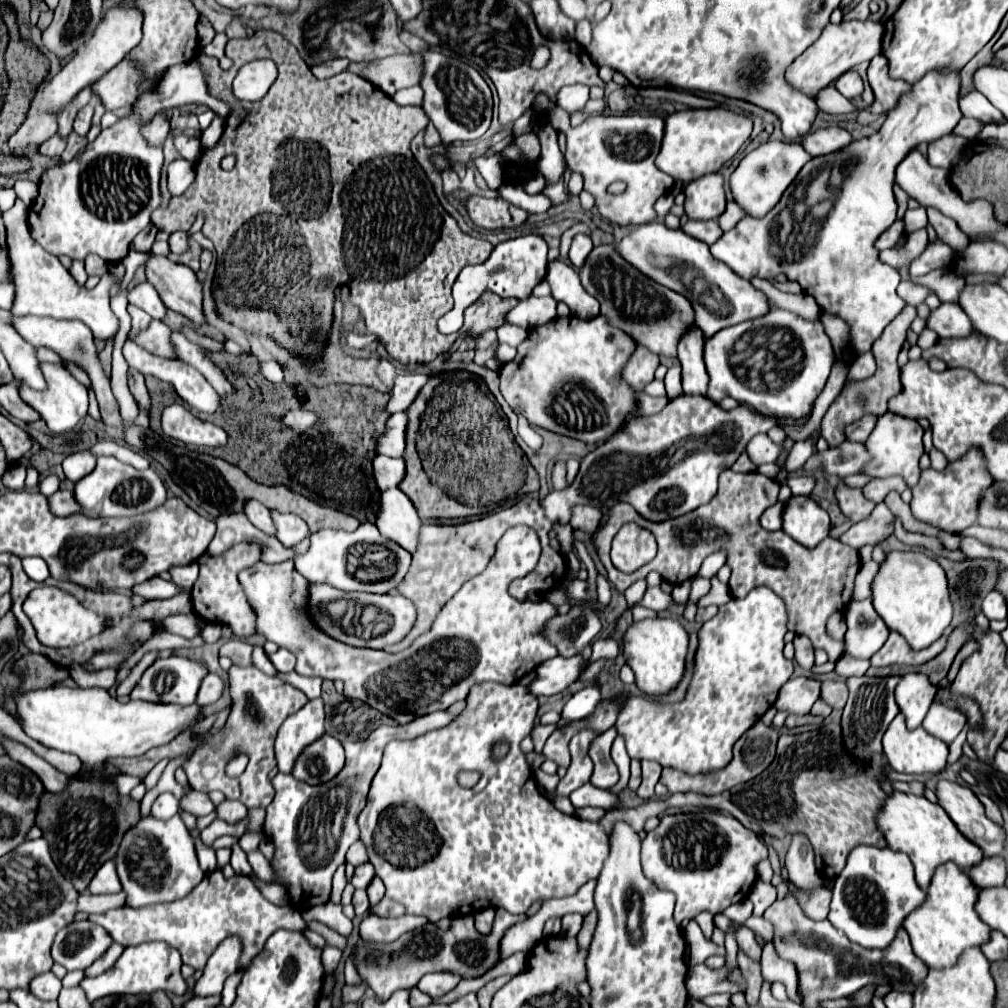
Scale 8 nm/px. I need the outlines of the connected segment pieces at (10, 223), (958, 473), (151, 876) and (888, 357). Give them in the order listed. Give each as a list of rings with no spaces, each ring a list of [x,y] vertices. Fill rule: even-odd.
[[[21,200],[7,212],[3,212],[3,222],[7,230],[7,252],[9,252],[9,280],[15,286],[15,298],[11,306],[13,316],[49,316],[55,320],[81,320],[91,328],[95,338],[109,338],[119,330],[119,320],[109,306],[109,288],[115,282],[111,274],[105,274],[101,282],[85,290],[79,286],[69,270],[57,260],[57,256],[45,252],[29,234],[27,228],[27,208]]]
[[[971,446],[961,458],[955,462],[949,462],[945,470],[921,470],[919,482],[911,488],[913,498],[911,498],[911,514],[925,524],[931,524],[939,530],[951,532],[951,534],[961,534],[967,526],[977,522],[977,508],[981,502],[983,492],[993,484],[993,476],[987,470],[985,456],[983,452],[975,446]]]
[[[141,816],[139,822],[123,834],[119,850],[115,854],[115,868],[119,882],[127,892],[127,906],[131,908],[171,902],[187,896],[205,876],[197,862],[193,838],[179,816],[173,816],[169,820]]]
[[[905,306],[895,316],[895,320],[889,322],[889,326],[883,330],[881,338],[877,338],[873,348],[871,348],[871,352],[875,356],[875,362],[877,362],[875,374],[871,378],[865,378],[865,380],[849,380],[849,382],[845,382],[839,396],[833,400],[833,404],[825,412],[825,416],[821,420],[821,438],[825,438],[829,442],[829,446],[839,446],[845,440],[845,426],[849,426],[851,422],[863,418],[865,414],[885,414],[889,398],[897,396],[901,392],[897,354],[901,352],[901,346],[903,346],[903,342],[907,338],[907,330],[909,330],[911,322],[915,320],[915,316],[917,316],[915,308]]]

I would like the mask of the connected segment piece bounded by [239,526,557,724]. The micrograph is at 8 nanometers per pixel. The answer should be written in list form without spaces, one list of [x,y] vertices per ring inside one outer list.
[[[513,526],[509,528],[503,538],[497,542],[495,556],[491,558],[489,566],[483,574],[471,578],[461,586],[461,590],[445,604],[445,608],[437,614],[431,628],[417,636],[413,644],[397,654],[387,654],[383,650],[369,650],[369,648],[349,648],[329,636],[325,636],[305,614],[307,606],[307,580],[299,576],[295,570],[293,560],[285,560],[281,564],[255,564],[253,568],[239,574],[239,580],[245,588],[245,594],[251,606],[257,612],[257,630],[267,640],[287,648],[295,654],[297,664],[295,672],[301,676],[319,676],[319,678],[341,678],[345,684],[345,696],[357,696],[357,700],[367,702],[371,708],[379,710],[395,718],[399,724],[407,724],[417,716],[445,710],[457,700],[463,700],[469,694],[469,688],[479,682],[501,682],[501,684],[515,684],[521,676],[537,668],[541,662],[555,658],[557,652],[553,646],[539,634],[543,624],[555,616],[555,606],[547,600],[531,602],[531,600],[517,600],[509,596],[507,584],[513,578],[527,576],[541,556],[541,546],[537,534],[529,526]]]

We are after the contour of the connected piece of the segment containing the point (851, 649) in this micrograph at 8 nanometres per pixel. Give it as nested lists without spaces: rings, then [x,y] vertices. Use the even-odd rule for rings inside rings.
[[[871,600],[849,602],[845,608],[847,632],[845,632],[845,654],[853,658],[871,658],[887,640],[889,628],[873,610]]]

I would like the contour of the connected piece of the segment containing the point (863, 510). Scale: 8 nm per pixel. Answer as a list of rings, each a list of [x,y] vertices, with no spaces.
[[[839,480],[839,484],[837,484],[835,496],[837,496],[837,500],[839,500],[841,512],[843,512],[849,520],[853,520],[853,522],[859,522],[859,520],[863,520],[865,516],[869,516],[869,512],[871,512],[873,506],[875,506],[873,502],[865,500],[861,488],[851,488],[851,486],[843,484],[841,480]]]

